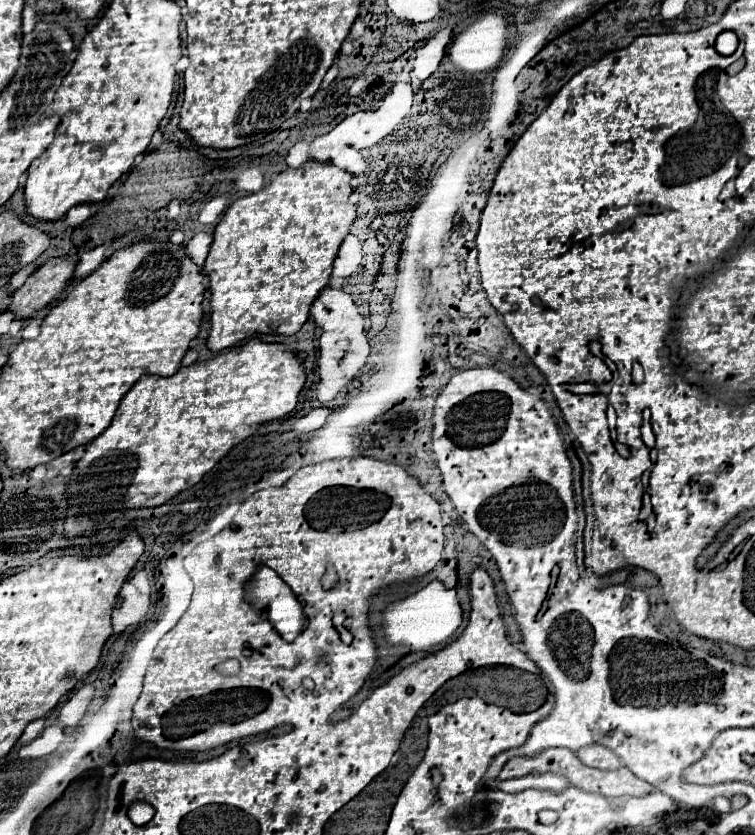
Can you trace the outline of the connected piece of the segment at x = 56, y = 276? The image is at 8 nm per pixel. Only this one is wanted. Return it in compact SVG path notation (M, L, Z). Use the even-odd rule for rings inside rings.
M63 257L49 259L23 283L23 287L13 293L9 311L15 319L29 319L67 287L73 271L75 261L65 261Z

